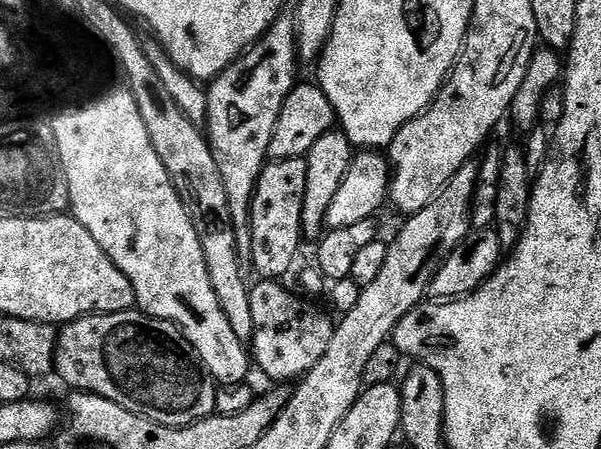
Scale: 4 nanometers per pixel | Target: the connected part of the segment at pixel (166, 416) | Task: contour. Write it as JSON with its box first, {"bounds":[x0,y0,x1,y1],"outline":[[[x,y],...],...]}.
{"bounds":[55,308,218,426],"outline":[[[136,308],[114,314],[86,314],[84,318],[64,323],[57,335],[55,374],[70,386],[70,391],[98,394],[164,426],[190,426],[200,418],[210,418],[217,409],[218,391],[185,341],[181,327],[142,314]]]}

